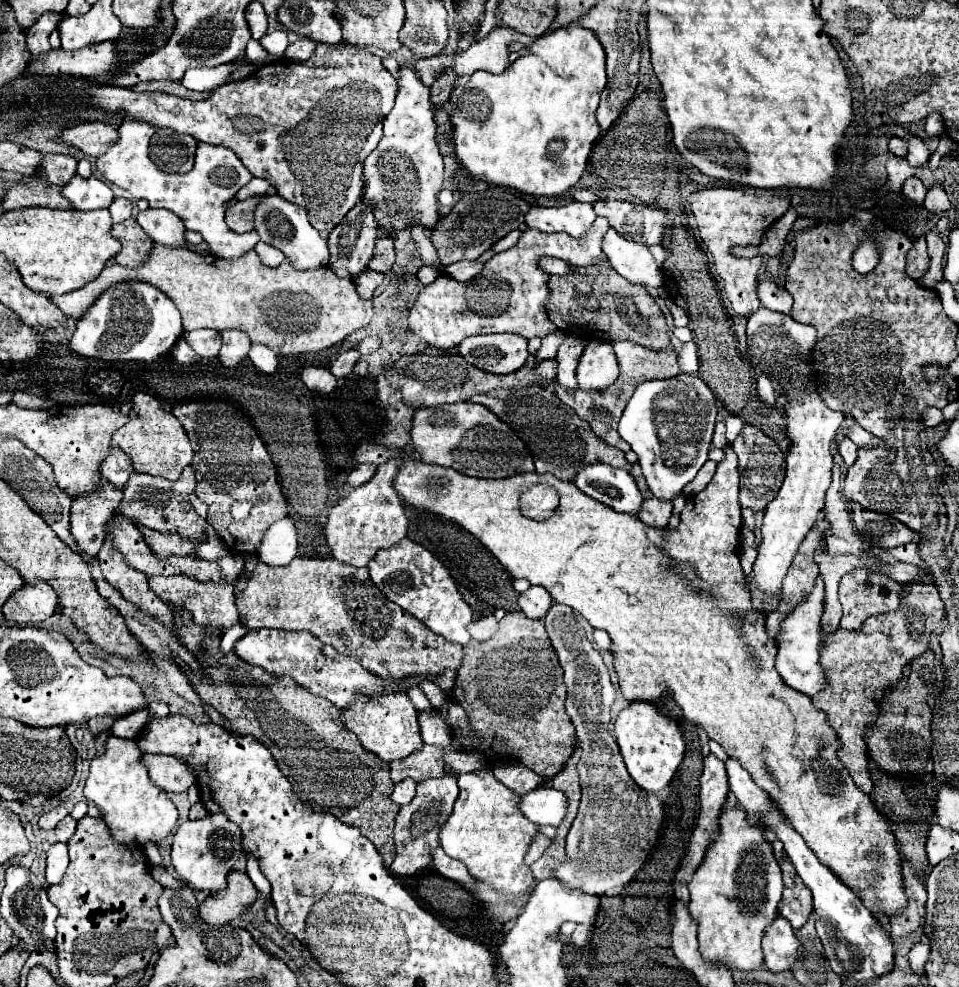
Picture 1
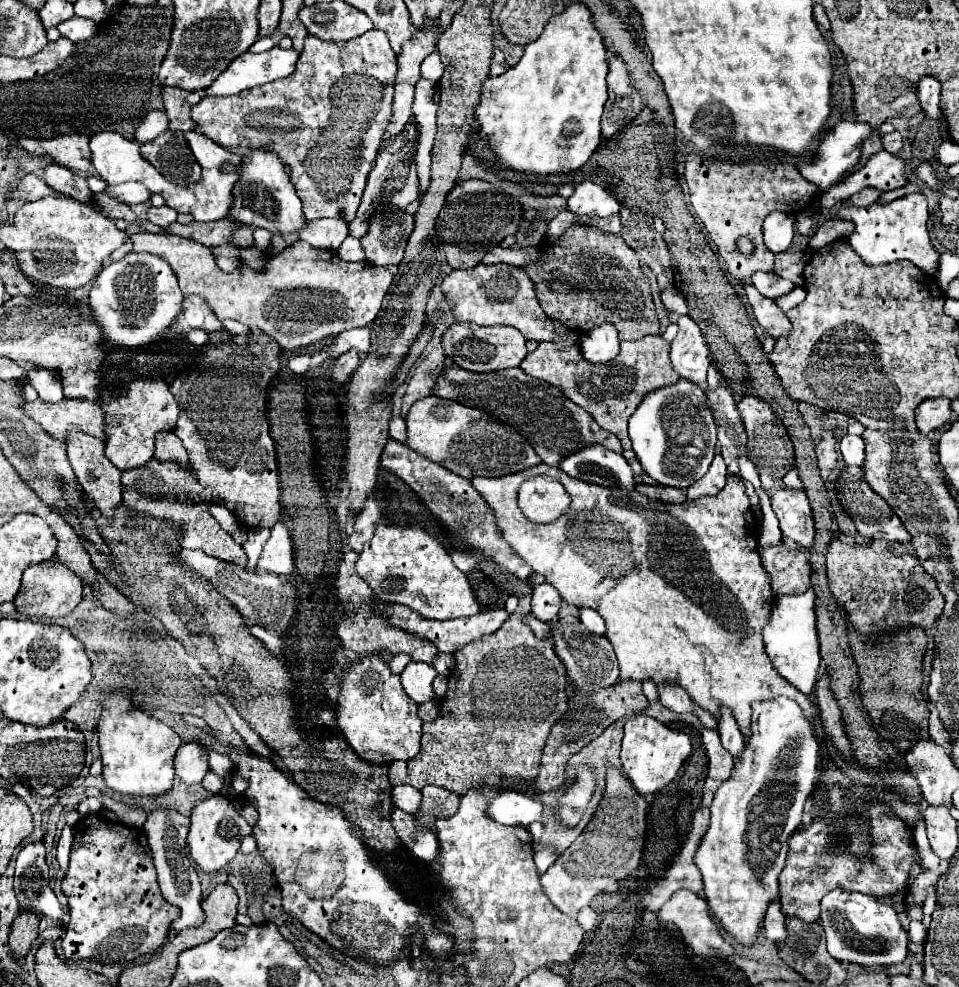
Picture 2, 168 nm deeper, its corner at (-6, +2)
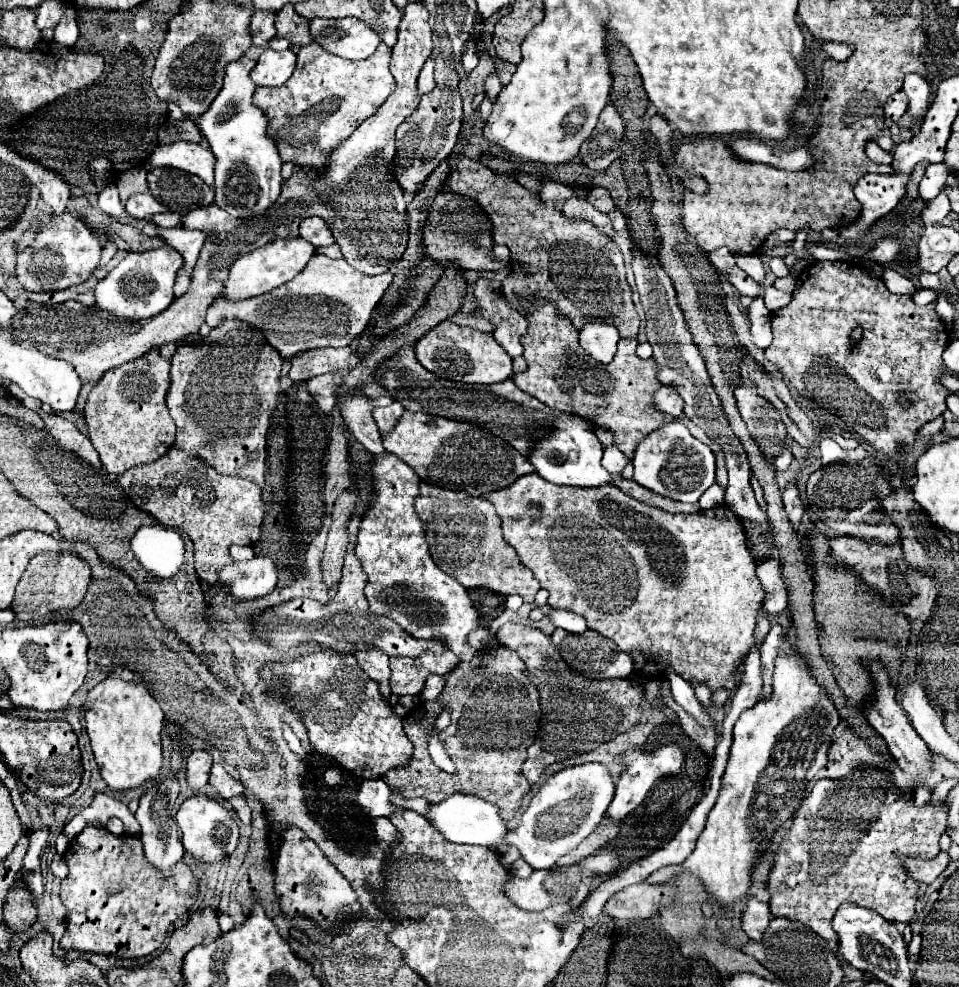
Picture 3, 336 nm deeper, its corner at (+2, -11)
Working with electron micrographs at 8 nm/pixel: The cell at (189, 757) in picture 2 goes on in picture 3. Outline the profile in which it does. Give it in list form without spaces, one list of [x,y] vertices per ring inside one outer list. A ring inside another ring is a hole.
[[[193,750],[187,756],[187,768],[185,768],[187,770],[187,784],[193,790],[201,790],[207,784],[211,764],[213,764],[213,758],[207,750]]]

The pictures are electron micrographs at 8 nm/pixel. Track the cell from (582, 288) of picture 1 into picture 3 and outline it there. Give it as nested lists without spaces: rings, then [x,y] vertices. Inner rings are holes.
[[[467,156],[451,160],[443,186],[475,200],[493,224],[495,244],[505,244],[511,250],[515,266],[501,286],[507,298],[541,296],[553,300],[559,314],[571,320],[577,330],[585,322],[607,322],[615,324],[623,338],[637,336],[639,316],[625,280],[623,254],[609,236],[601,234],[587,220],[567,218],[559,206],[547,206],[537,192],[523,188],[515,178],[499,176]]]

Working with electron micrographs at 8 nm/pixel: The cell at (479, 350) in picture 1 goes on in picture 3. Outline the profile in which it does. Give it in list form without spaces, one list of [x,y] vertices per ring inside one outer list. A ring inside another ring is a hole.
[[[449,320],[437,324],[425,336],[419,338],[419,342],[415,344],[415,358],[423,368],[433,372],[435,376],[453,382],[493,384],[507,380],[513,372],[509,354],[503,348],[499,348],[499,344],[491,334],[485,334],[475,328],[457,326]]]

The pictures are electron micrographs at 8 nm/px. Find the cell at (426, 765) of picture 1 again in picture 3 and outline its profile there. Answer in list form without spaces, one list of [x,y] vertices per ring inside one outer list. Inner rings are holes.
[[[499,648],[497,654],[479,652],[471,662],[459,662],[445,678],[447,684],[437,700],[423,702],[421,710],[405,716],[403,730],[413,744],[413,756],[401,768],[389,770],[383,780],[403,798],[425,798],[427,802],[441,802],[457,792],[473,794],[495,804],[503,820],[511,820],[529,792],[529,782],[519,774],[541,718],[539,692],[525,674],[523,660],[509,648]],[[443,708],[451,714],[451,724],[439,734],[439,740],[457,766],[455,774],[437,768],[427,750],[427,734]]]

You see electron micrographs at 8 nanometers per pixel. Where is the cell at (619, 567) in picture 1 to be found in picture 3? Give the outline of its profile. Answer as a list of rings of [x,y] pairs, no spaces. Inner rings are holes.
[[[537,472],[521,476],[519,480],[515,480],[511,486],[507,486],[503,490],[485,494],[483,500],[489,500],[495,506],[497,514],[503,520],[505,540],[517,550],[523,564],[527,568],[531,568],[531,572],[535,572],[535,578],[541,582],[541,588],[545,588],[549,592],[547,604],[553,608],[565,608],[565,610],[571,610],[571,612],[583,616],[591,630],[597,630],[605,638],[615,640],[623,652],[633,656],[637,674],[641,674],[645,678],[665,676],[667,668],[671,666],[685,680],[697,678],[697,680],[705,682],[711,690],[717,690],[717,688],[727,688],[729,692],[737,690],[737,686],[739,686],[737,674],[741,670],[741,660],[745,660],[747,652],[753,646],[753,630],[755,630],[757,610],[761,608],[761,600],[765,598],[765,590],[761,588],[761,582],[757,580],[755,562],[749,554],[747,536],[745,536],[743,526],[741,526],[741,520],[737,520],[737,516],[733,516],[733,512],[729,512],[729,508],[717,506],[717,508],[711,508],[705,512],[695,512],[695,514],[669,514],[669,512],[663,512],[661,508],[653,508],[653,506],[647,506],[635,498],[629,498],[613,484],[609,484],[605,488],[561,488],[557,484],[549,484],[547,480],[541,480],[541,476],[537,476]],[[531,504],[541,506],[541,516],[535,518],[529,512]]]

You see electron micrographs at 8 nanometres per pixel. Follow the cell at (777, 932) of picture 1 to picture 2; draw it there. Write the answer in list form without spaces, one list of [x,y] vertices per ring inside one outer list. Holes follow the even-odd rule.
[[[773,901],[765,913],[765,919],[763,919],[763,931],[765,931],[765,937],[771,941],[771,943],[781,943],[785,941],[785,935],[787,935],[787,927],[785,927],[785,915],[781,913],[781,907],[779,907],[779,901]]]

